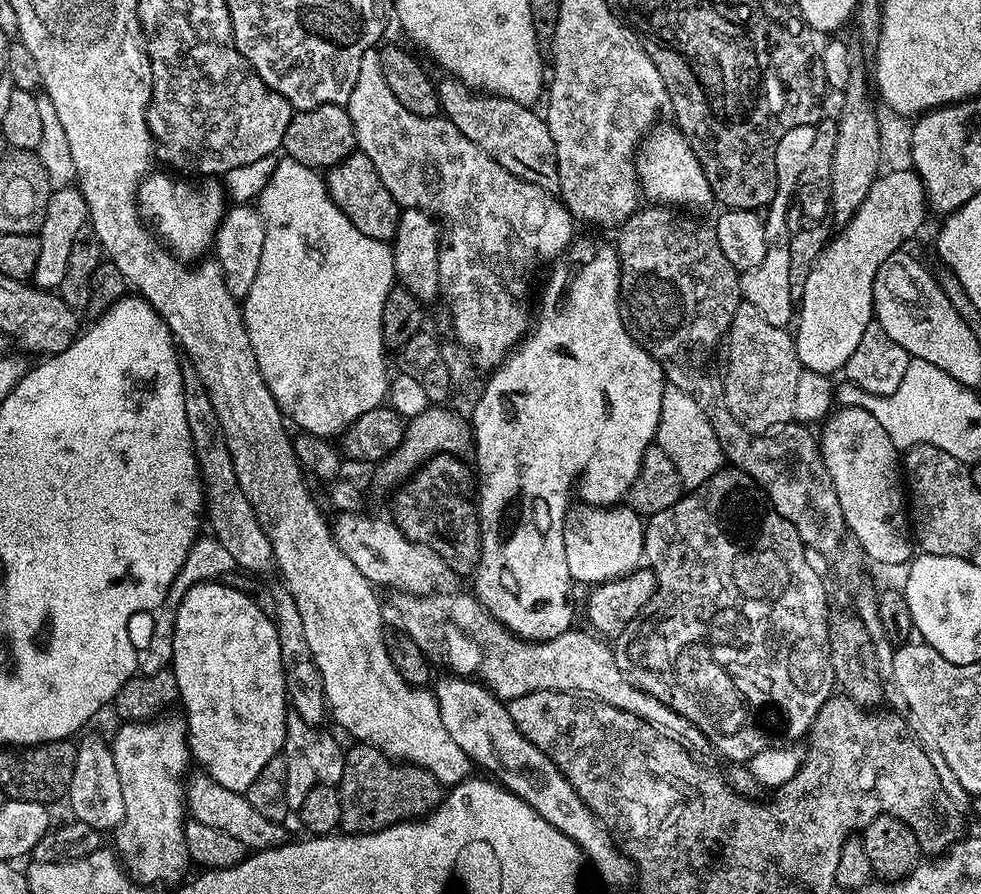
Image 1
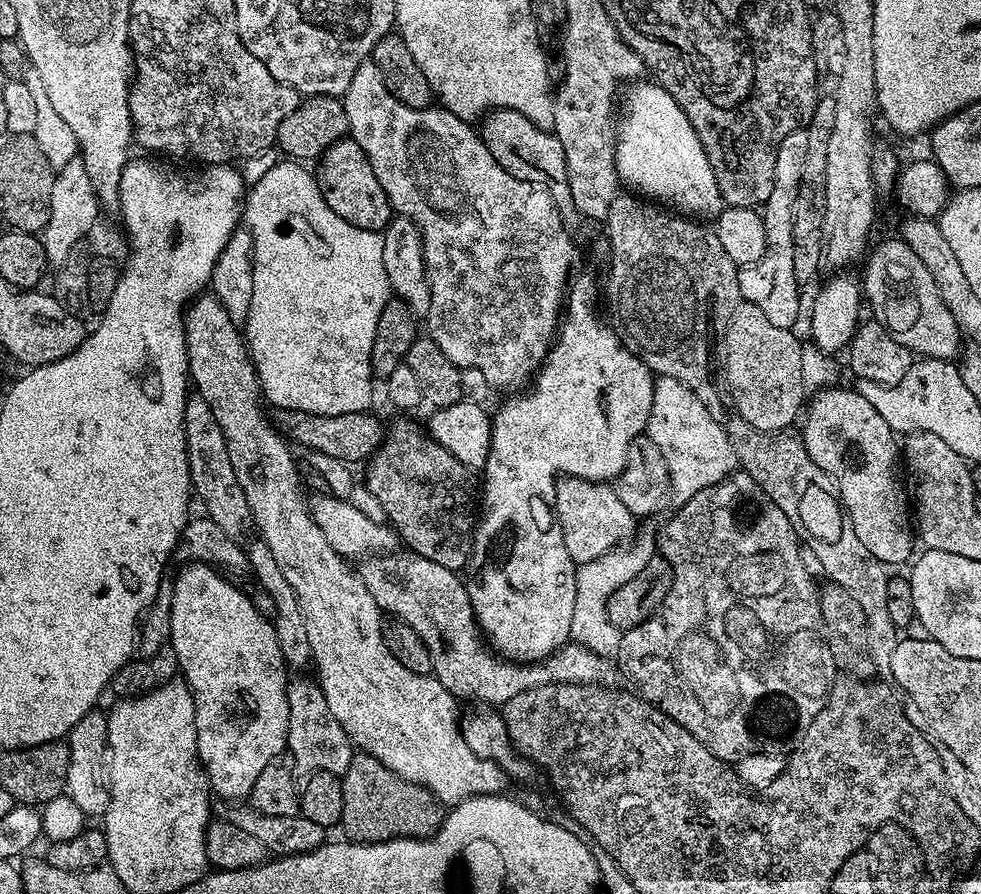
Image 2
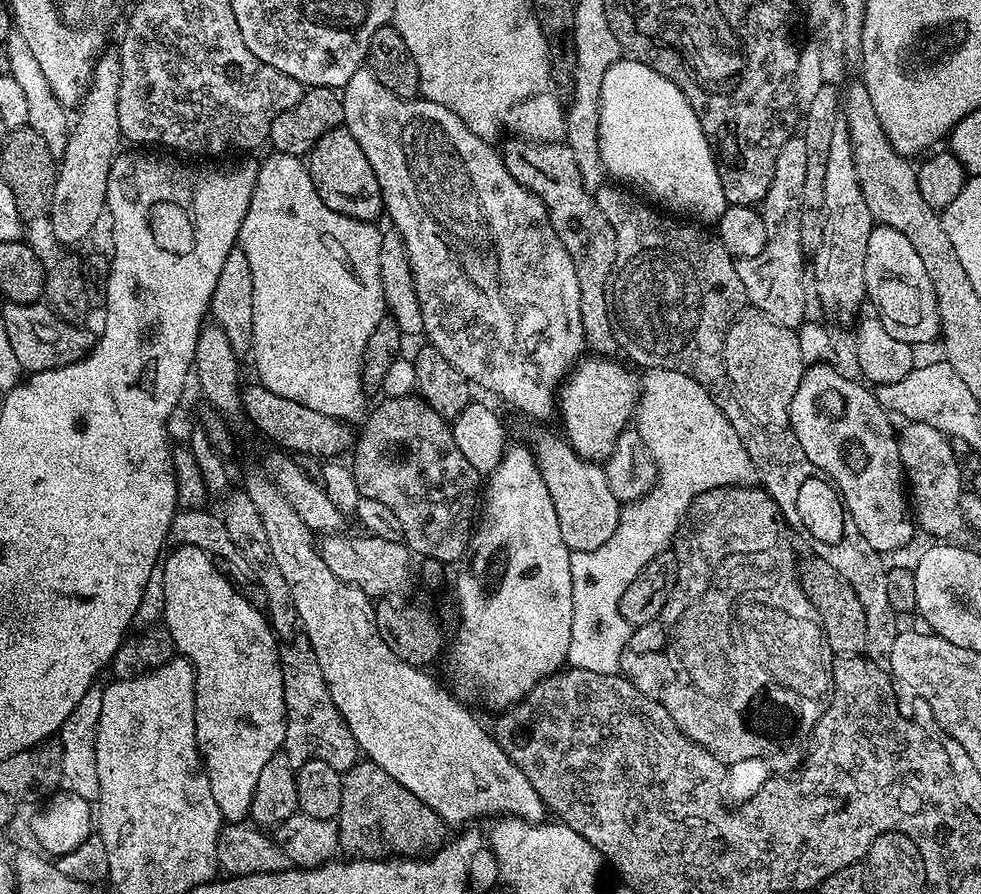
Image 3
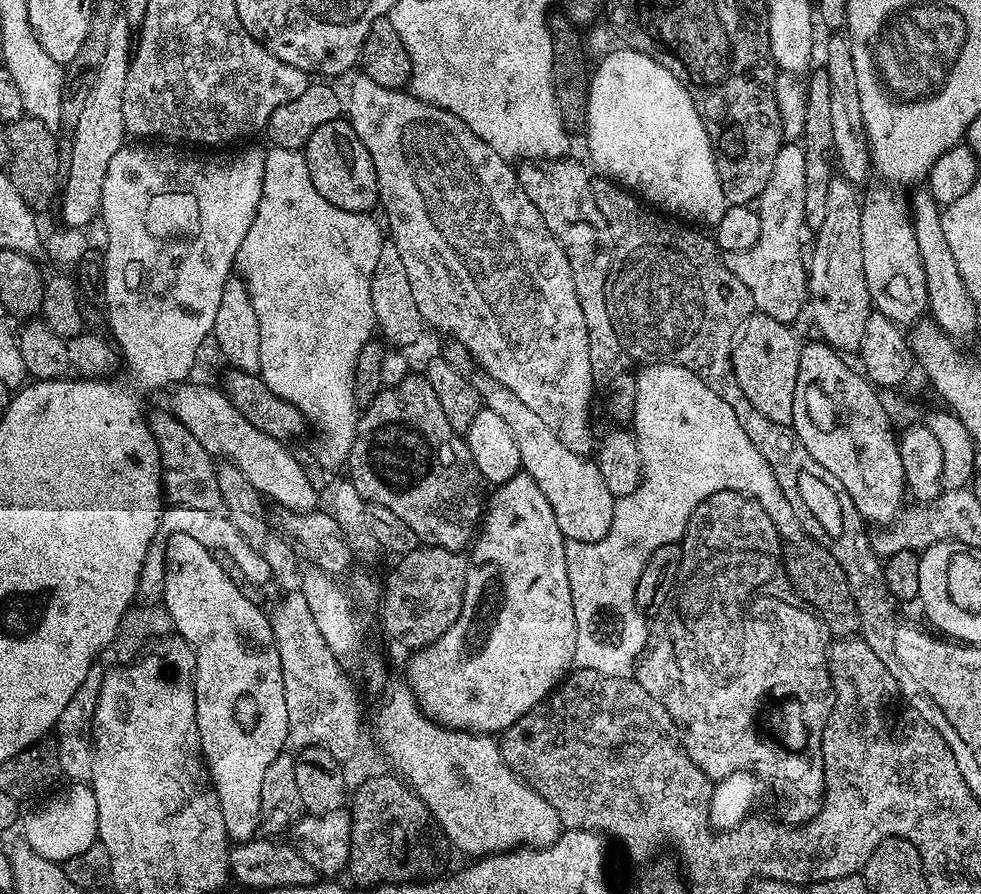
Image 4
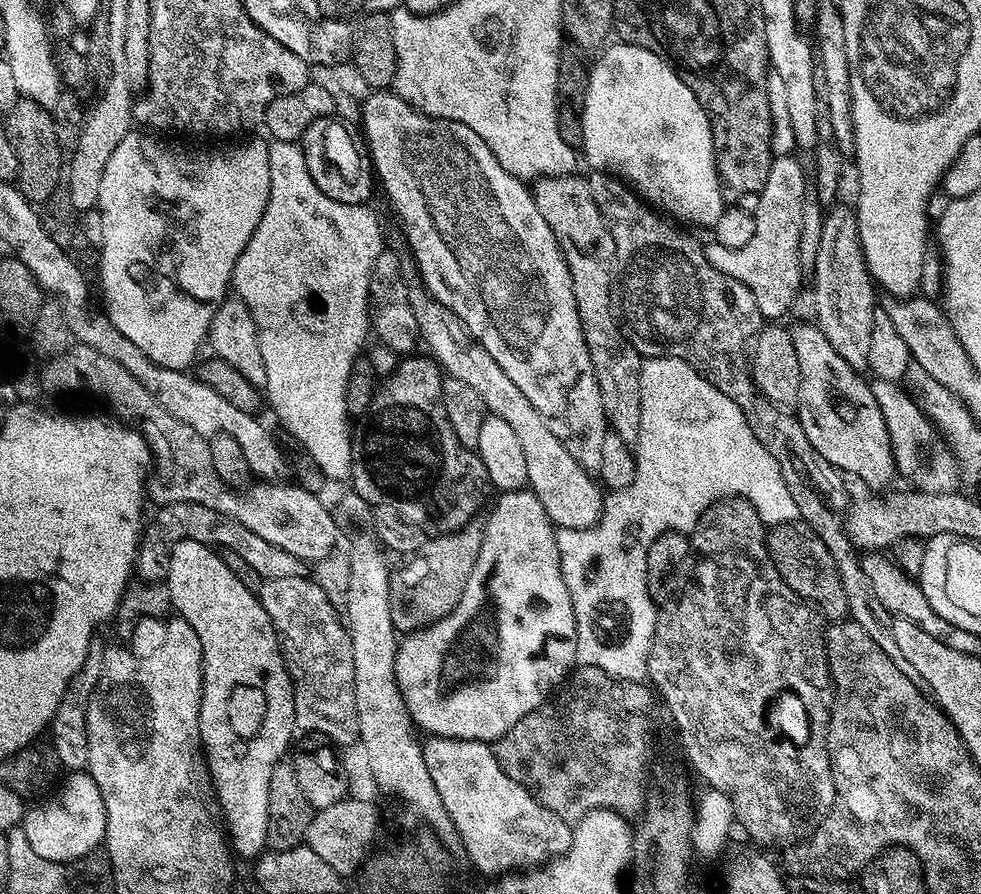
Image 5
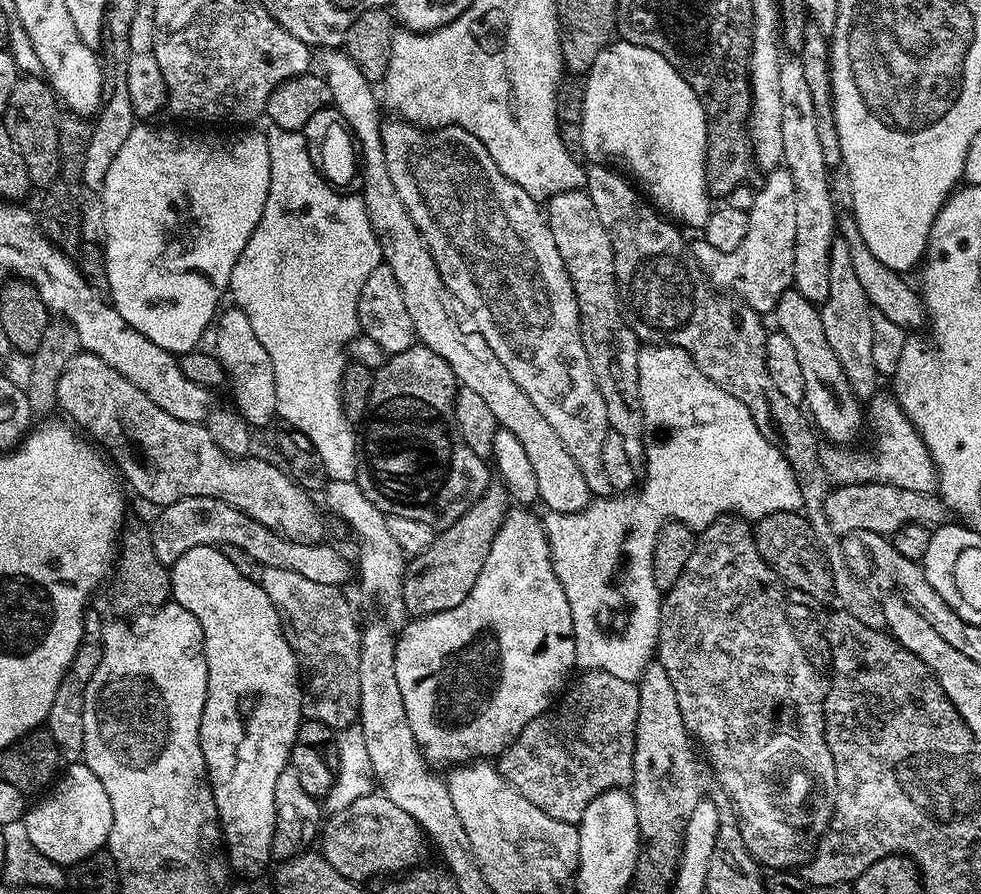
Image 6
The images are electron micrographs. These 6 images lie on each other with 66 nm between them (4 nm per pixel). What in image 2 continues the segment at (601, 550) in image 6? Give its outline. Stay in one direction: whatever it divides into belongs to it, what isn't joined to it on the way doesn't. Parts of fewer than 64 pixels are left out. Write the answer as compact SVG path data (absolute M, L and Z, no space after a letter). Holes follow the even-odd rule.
M655 377L654 402L646 434L662 450L670 470L670 496L677 505L686 503L698 490L714 486L737 471L736 455L728 437L728 429L712 417L713 409L703 404L698 394L692 392L677 378ZM637 531L627 542L618 544L606 554L602 554L602 558L594 558L590 562L586 562L576 568L574 618L570 618L571 639L575 643L581 644L586 650L590 650L594 654L605 658L615 657L622 635L621 629L615 628L608 617L608 599L610 594L614 594L614 590L618 590L618 586L626 586L626 582L630 582L630 578L634 578L634 574L640 573L642 566L646 566L646 562L650 562L650 558L657 555L658 552L657 533L655 531L639 532Z

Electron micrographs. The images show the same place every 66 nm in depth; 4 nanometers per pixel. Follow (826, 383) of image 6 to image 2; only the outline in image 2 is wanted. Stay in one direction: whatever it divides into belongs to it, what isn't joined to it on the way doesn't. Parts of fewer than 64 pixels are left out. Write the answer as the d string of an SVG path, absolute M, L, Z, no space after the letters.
M827 387L813 395L814 400L809 401L804 412L803 420L805 420L804 428L800 430L801 437L811 460L833 480L850 530L862 546L885 566L902 564L913 557L912 550L914 546L916 547L916 538L910 513L910 500L909 497L908 500L906 498L908 492L905 483L903 486L898 481L902 456L899 441L896 442L897 435L864 396L854 388L840 387Z

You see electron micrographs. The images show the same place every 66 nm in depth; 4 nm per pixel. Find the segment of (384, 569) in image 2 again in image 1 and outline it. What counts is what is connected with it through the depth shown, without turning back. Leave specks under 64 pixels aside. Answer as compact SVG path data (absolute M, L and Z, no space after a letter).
M440 591L393 595L396 597L392 600L392 608L396 611L397 622L404 627L403 631L423 650L429 661L445 664L451 675L475 678L505 702L538 690L595 696L597 700L618 706L618 710L626 710L659 728L682 742L693 754L709 751L708 739L696 724L658 702L658 698L638 690L624 677L622 670L618 670L615 651L609 645L607 648L599 635L588 630L569 630L553 640L521 640L505 624L499 624L475 595Z

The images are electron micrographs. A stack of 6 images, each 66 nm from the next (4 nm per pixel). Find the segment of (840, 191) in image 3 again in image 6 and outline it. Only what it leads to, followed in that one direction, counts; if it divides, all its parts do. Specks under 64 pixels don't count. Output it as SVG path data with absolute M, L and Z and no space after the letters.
M833 239L830 250L830 290L828 297L819 305L819 312L826 339L842 364L853 394L859 398L875 397L876 383L882 380L880 373L874 370L874 326L870 326L873 311L872 301L866 298L866 290L862 290L858 274L854 274L854 262L850 262L850 246L842 239Z

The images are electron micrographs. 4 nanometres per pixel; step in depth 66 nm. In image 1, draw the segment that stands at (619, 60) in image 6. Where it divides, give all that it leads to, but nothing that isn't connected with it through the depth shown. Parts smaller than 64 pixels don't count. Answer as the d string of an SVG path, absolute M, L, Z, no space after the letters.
M661 126L655 127L647 136L647 138L643 141L642 144L642 154L637 155L636 158L636 178L640 182L640 191L648 196L650 199L649 201L652 202L667 202L669 205L675 206L677 209L680 210L688 210L684 208L704 208L708 204L710 204L710 182L706 182L706 174L702 170L702 166L698 162L698 158L694 154L694 150L692 149L691 143L688 137L683 136L675 127L669 126L669 128L660 128Z

